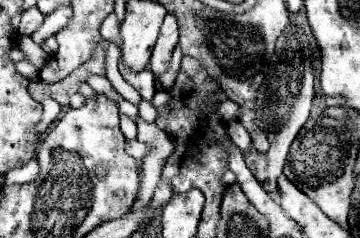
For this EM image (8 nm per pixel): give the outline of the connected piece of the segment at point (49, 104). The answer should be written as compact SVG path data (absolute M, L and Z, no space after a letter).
M44 99L42 105L44 105L44 117L42 117L38 129L40 129L40 131L46 131L46 129L50 127L50 123L58 117L58 113L60 113L60 105L58 105L54 99Z

